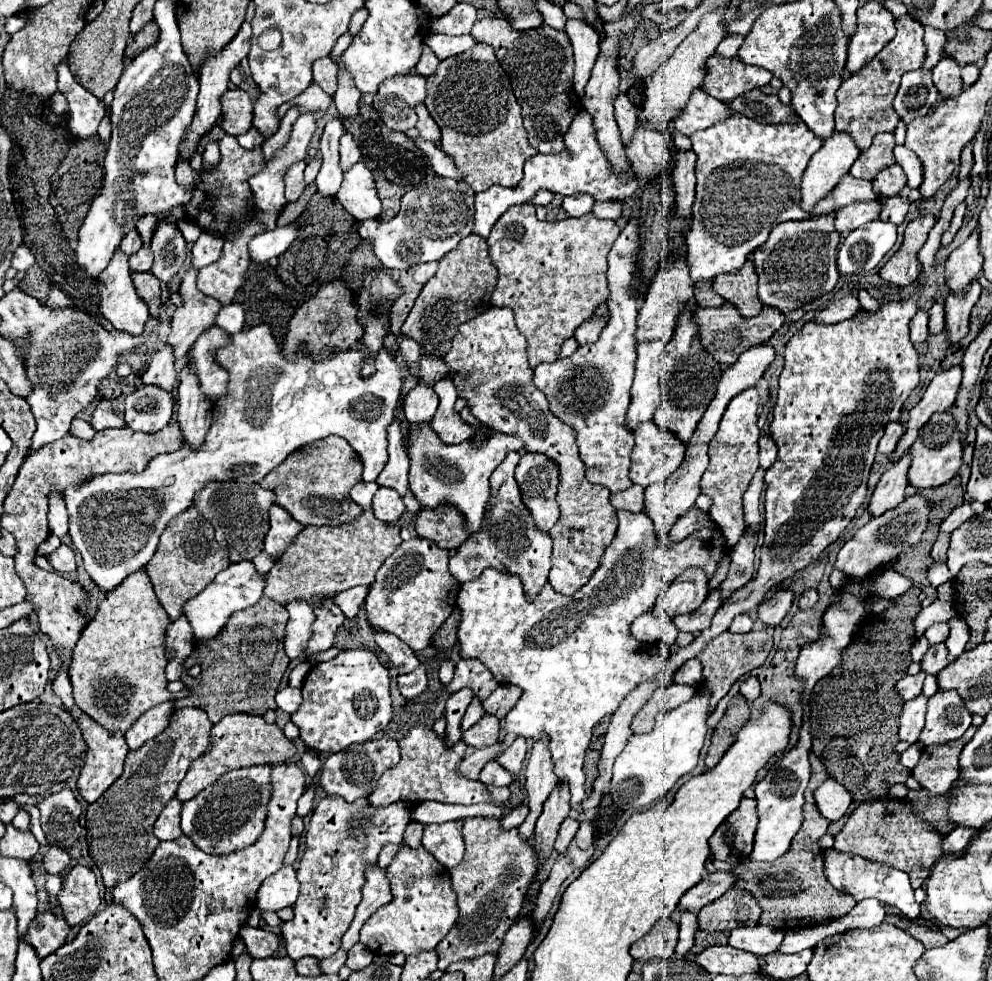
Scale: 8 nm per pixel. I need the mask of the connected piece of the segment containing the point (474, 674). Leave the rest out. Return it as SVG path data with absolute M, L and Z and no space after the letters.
M461 659L456 665L454 679L448 685L448 691L454 693L456 689L462 689L462 685L472 687L476 697L484 699L494 691L499 683L492 677L489 669L477 659Z

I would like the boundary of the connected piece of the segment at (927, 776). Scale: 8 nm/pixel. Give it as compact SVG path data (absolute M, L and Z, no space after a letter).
M970 727L960 741L952 741L952 745L932 745L932 749L924 749L920 757L920 765L912 771L912 777L920 781L924 789L934 795L944 795L960 777L958 757L964 745L974 737L976 727Z

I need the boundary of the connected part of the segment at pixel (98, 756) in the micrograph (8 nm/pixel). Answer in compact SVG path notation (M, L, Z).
M76 715L76 723L84 735L84 741L88 745L84 761L82 761L82 771L78 777L78 791L84 797L86 803L94 803L120 775L124 767L124 757L128 753L128 745L122 733L110 733L108 729L100 727L96 721L92 721L88 715Z

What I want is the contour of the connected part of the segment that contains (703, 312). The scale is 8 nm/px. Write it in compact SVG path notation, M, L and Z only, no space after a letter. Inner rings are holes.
M724 303L720 307L708 307L708 309L696 309L694 315L692 315L692 321L698 325L698 331L700 331L700 343L704 345L704 349L714 355L714 359L718 363L726 363L726 365L732 365L740 353L748 351L750 347L754 345L762 345L766 343L784 323L784 315L778 311L778 309L772 309L772 307L764 307L762 313L758 317L752 317L752 319L744 319L740 317L740 313L736 313L736 307ZM720 323L726 323L726 327L722 325L722 331L720 331ZM730 323L734 323L734 327L738 329L730 329Z

